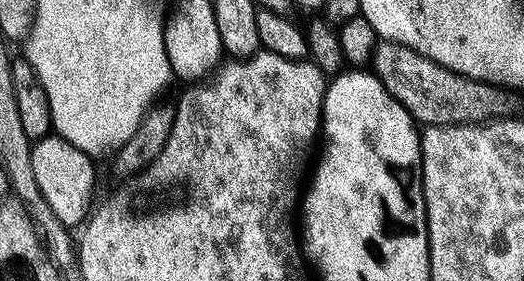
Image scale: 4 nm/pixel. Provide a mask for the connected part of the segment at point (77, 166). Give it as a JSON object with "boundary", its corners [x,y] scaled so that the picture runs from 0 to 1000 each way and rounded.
{"boundary":[[[109,477],[63,502],[57,559],[61,609],[69,616],[69,662],[76,662],[84,719],[99,733],[99,762],[115,794],[135,819],[147,815],[166,779],[172,708],[179,698],[181,573],[166,541],[155,541],[145,520],[137,520],[137,505]]]}

